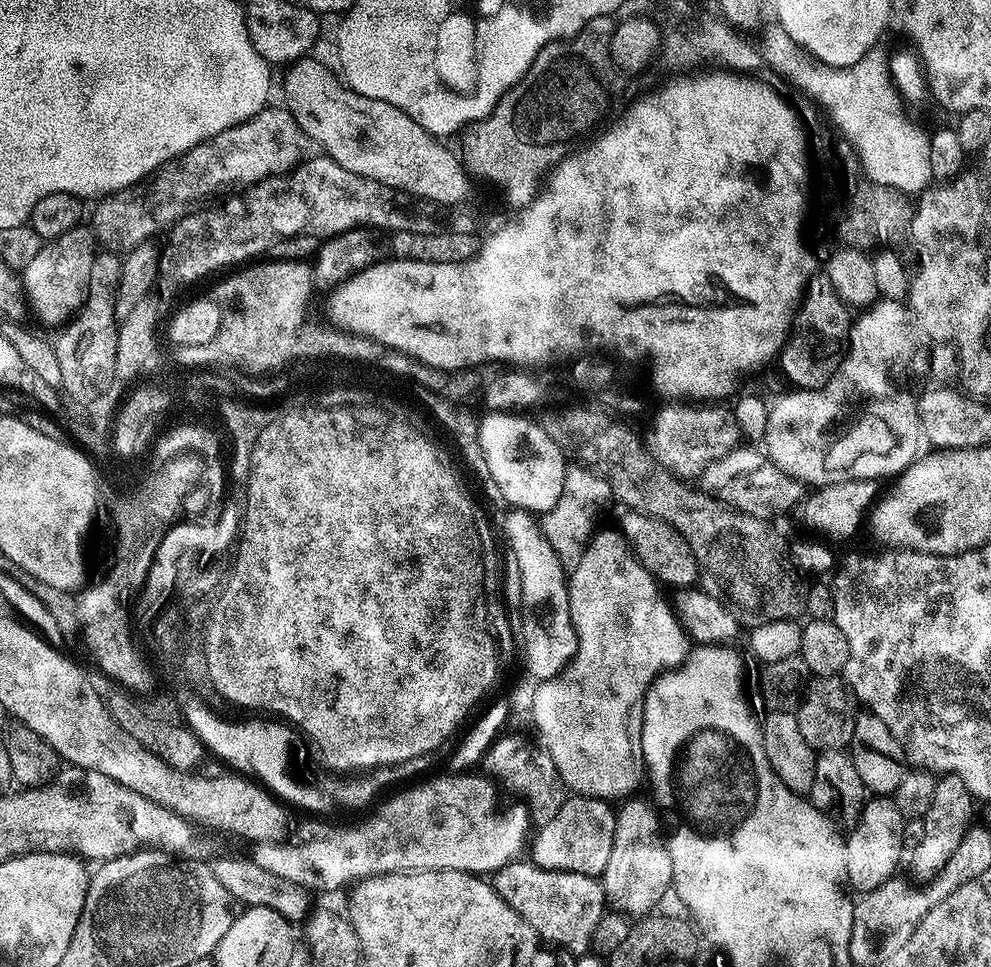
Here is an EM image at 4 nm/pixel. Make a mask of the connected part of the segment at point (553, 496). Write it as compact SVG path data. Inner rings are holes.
M492 410L489 416L479 417L479 436L484 455L483 467L488 467L488 476L500 487L500 496L512 508L525 508L533 514L549 512L562 498L562 482L566 467L566 455L550 440L549 434L536 420L527 420L527 415L517 414L512 410Z

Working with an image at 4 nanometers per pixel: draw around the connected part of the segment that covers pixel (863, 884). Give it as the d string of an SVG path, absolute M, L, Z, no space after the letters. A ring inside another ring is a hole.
M873 795L865 799L860 821L847 833L844 841L846 880L849 885L853 884L857 888L857 893L873 891L897 875L900 856L903 857L906 852L902 846L904 824L905 818L891 798Z

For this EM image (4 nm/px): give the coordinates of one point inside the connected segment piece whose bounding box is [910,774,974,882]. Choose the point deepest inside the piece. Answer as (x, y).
(946, 823)

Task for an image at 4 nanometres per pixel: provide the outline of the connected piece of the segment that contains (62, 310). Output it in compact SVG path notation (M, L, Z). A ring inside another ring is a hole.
M91 227L66 230L58 238L47 241L42 250L22 273L22 287L27 307L44 324L64 324L76 311L85 307L90 282L90 266L98 254L96 236Z

